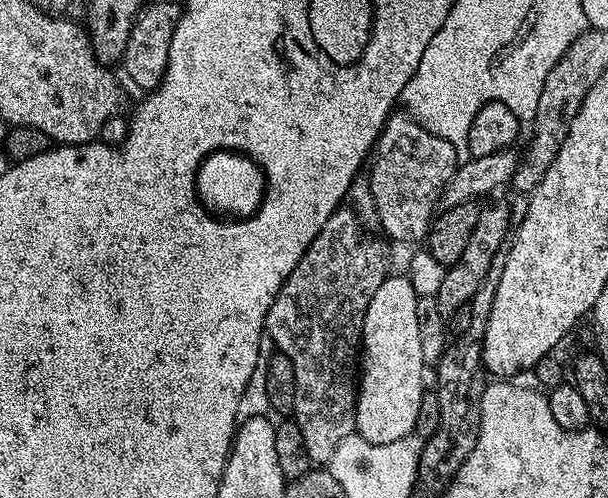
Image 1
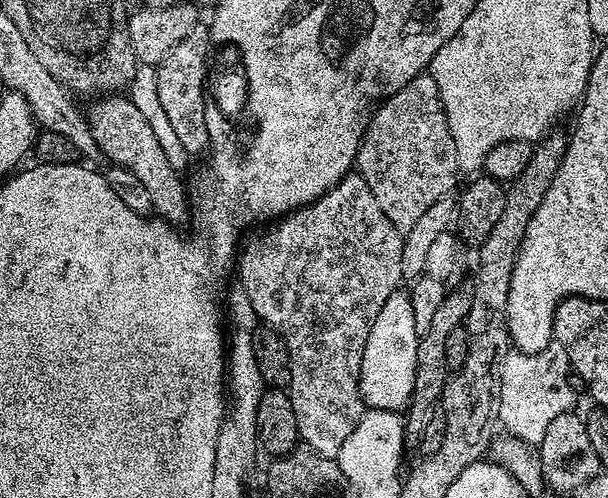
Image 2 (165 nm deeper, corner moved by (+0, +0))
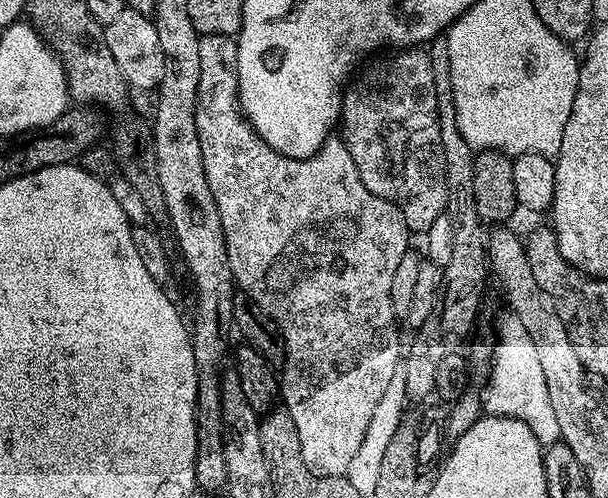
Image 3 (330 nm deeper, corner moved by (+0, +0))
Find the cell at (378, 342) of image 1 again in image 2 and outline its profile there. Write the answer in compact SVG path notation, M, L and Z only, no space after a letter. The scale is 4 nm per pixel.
M398 290L386 298L374 326L370 326L370 338L366 338L366 350L362 350L360 367L360 396L368 408L399 413L407 409L414 390L414 370L418 366L418 342L421 340L414 326L414 305L408 292Z

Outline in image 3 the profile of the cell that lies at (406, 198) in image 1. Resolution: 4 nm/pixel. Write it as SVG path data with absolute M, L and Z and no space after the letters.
M416 46L389 56L392 56L389 60L380 60L377 64L370 65L364 73L361 71L351 81L344 94L344 105L340 108L338 128L339 131L344 131L344 145L354 158L354 166L358 166L358 174L366 190L398 206L398 210L402 210L402 218L406 218L409 233L423 234L434 223L434 218L445 215L448 207L432 59L429 58L427 51Z

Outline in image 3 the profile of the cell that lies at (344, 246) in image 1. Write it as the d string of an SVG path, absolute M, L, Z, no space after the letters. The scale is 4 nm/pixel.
M210 34L200 37L198 46L198 98L196 99L196 125L198 126L198 142L202 145L202 166L206 166L206 180L210 182L210 194L214 194L214 202L218 206L218 214L222 218L222 230L226 234L226 254L230 254L230 270L235 287L246 293L278 326L284 339L284 362L279 373L280 396L282 406L294 418L294 426L298 429L298 442L302 446L302 458L306 466L315 476L342 476L350 470L350 462L362 446L362 438L366 438L366 430L370 427L370 417L386 391L386 386L394 383L398 376L398 365L402 360L402 344L400 348L400 332L396 329L398 317L390 302L390 285L394 283L394 274L398 262L409 252L410 233L406 226L406 218L402 218L402 210L389 200L375 196L362 182L358 174L358 166L354 166L354 158L344 145L343 139L330 138L310 158L290 158L278 150L274 150L260 137L248 119L240 110L240 76L236 67L236 40L231 36Z

